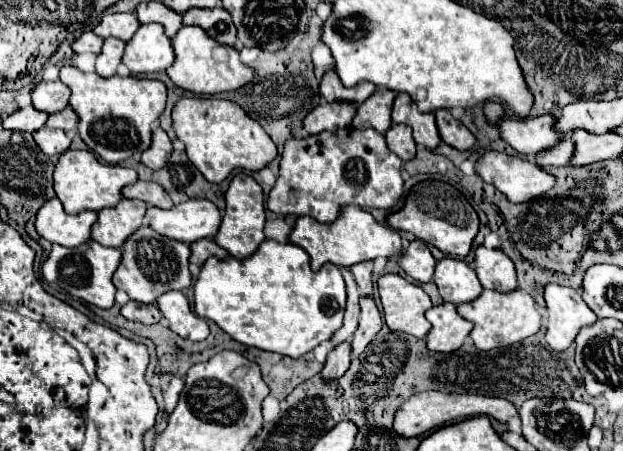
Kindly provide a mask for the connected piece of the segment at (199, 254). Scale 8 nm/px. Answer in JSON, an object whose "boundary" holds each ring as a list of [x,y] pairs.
{"boundary":[[[202,239],[190,245],[192,255],[190,255],[190,263],[202,267],[204,261],[213,256],[214,253],[225,253],[225,259],[229,256],[228,252],[218,246],[213,240]]]}

